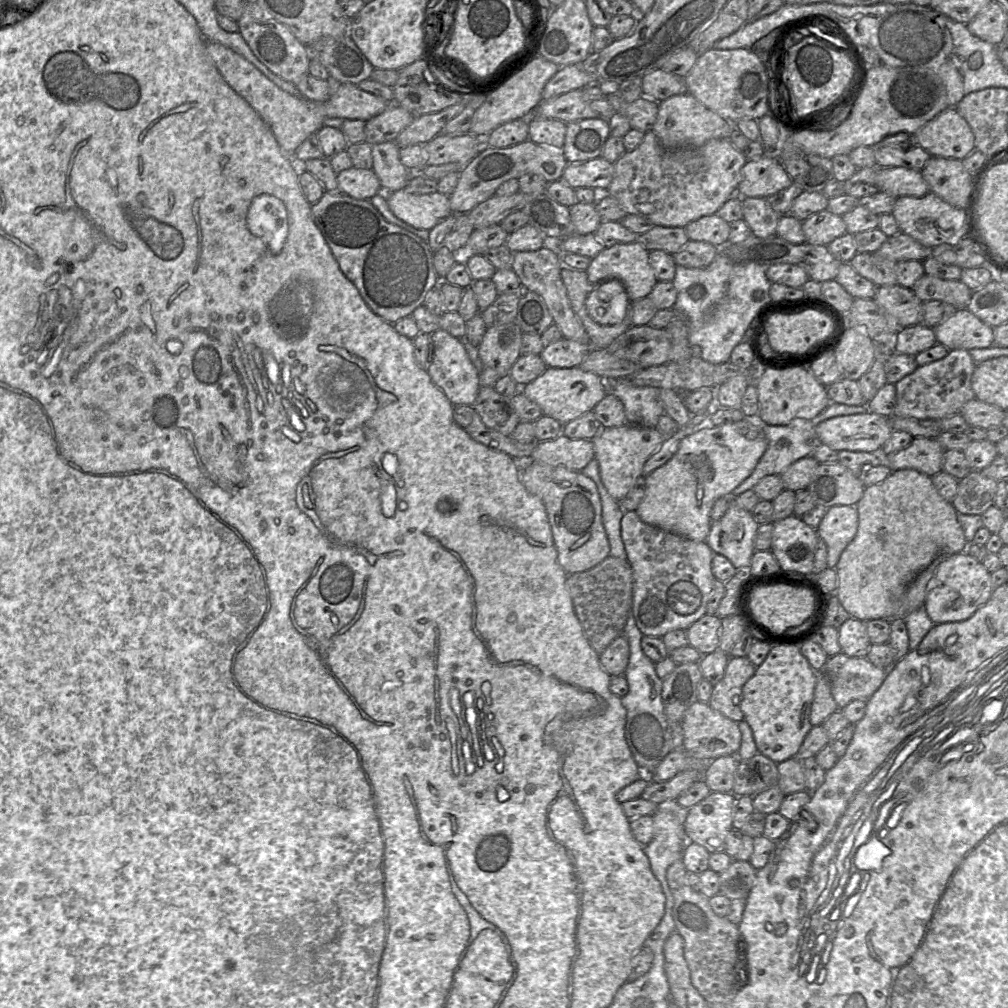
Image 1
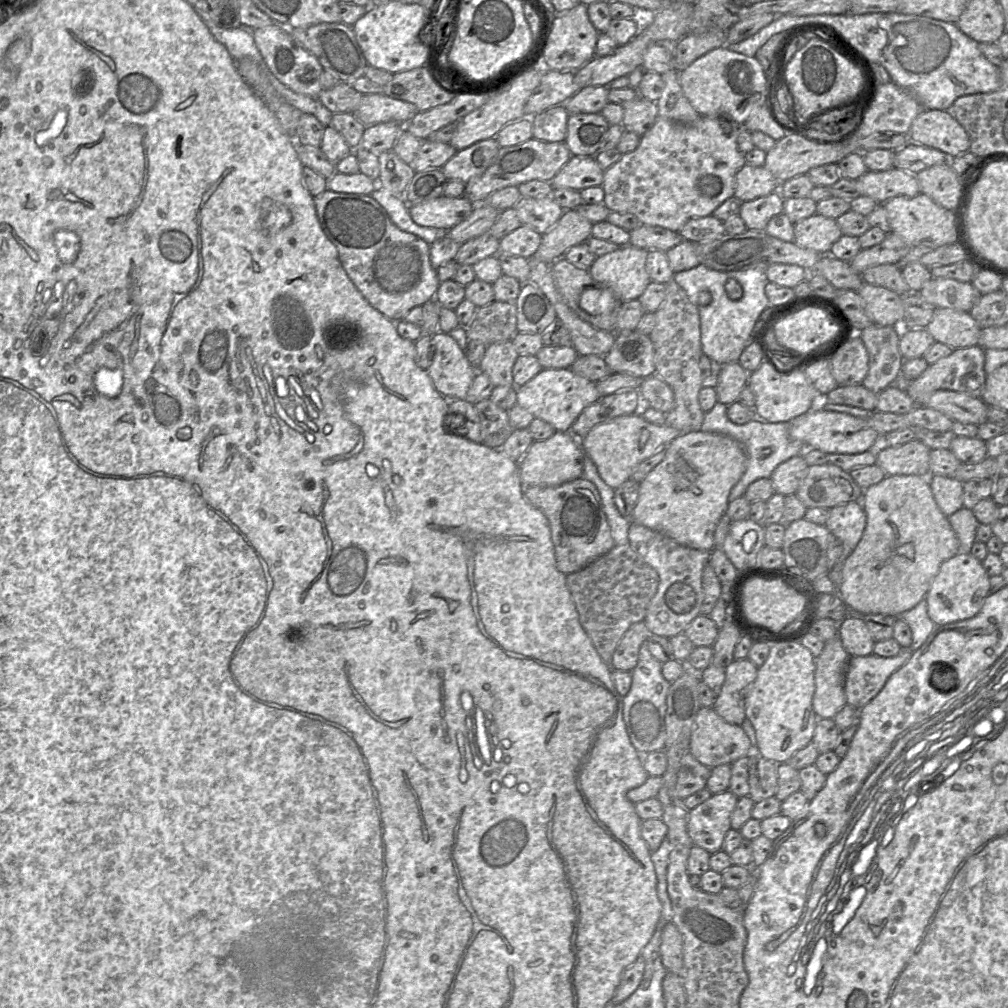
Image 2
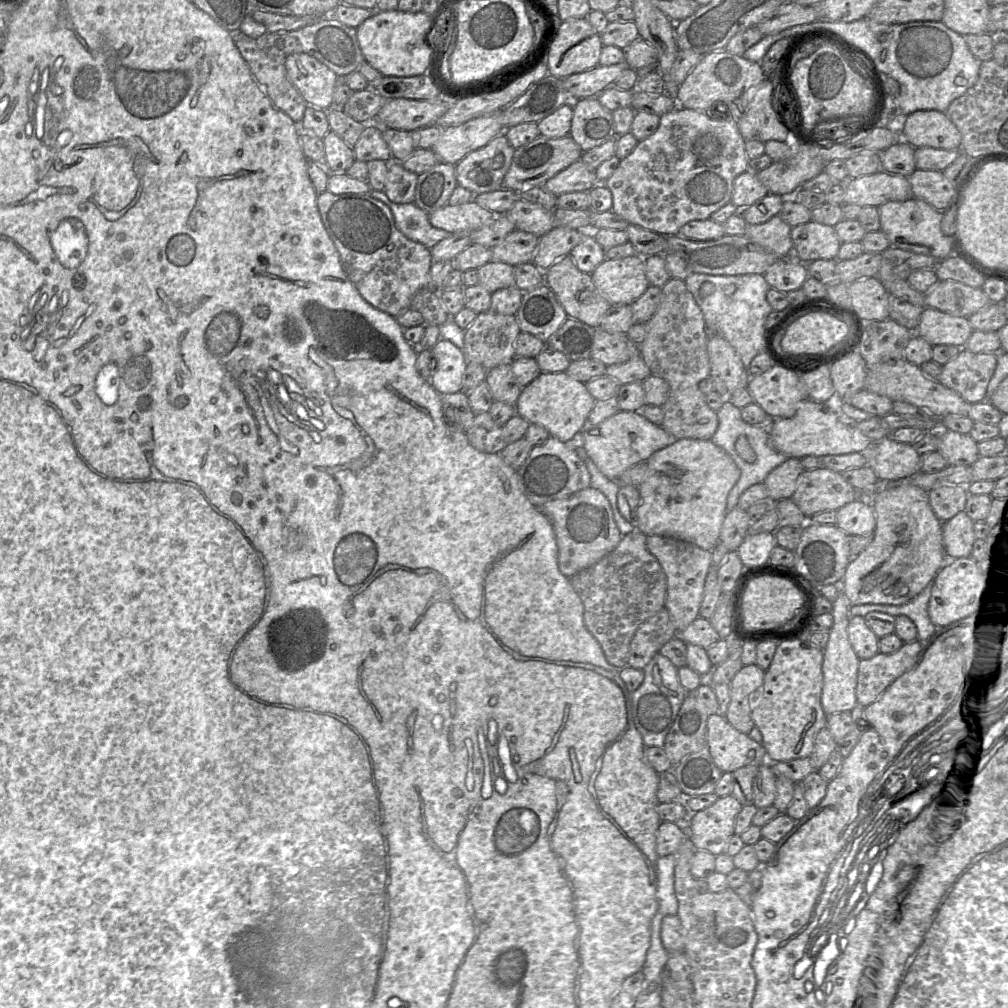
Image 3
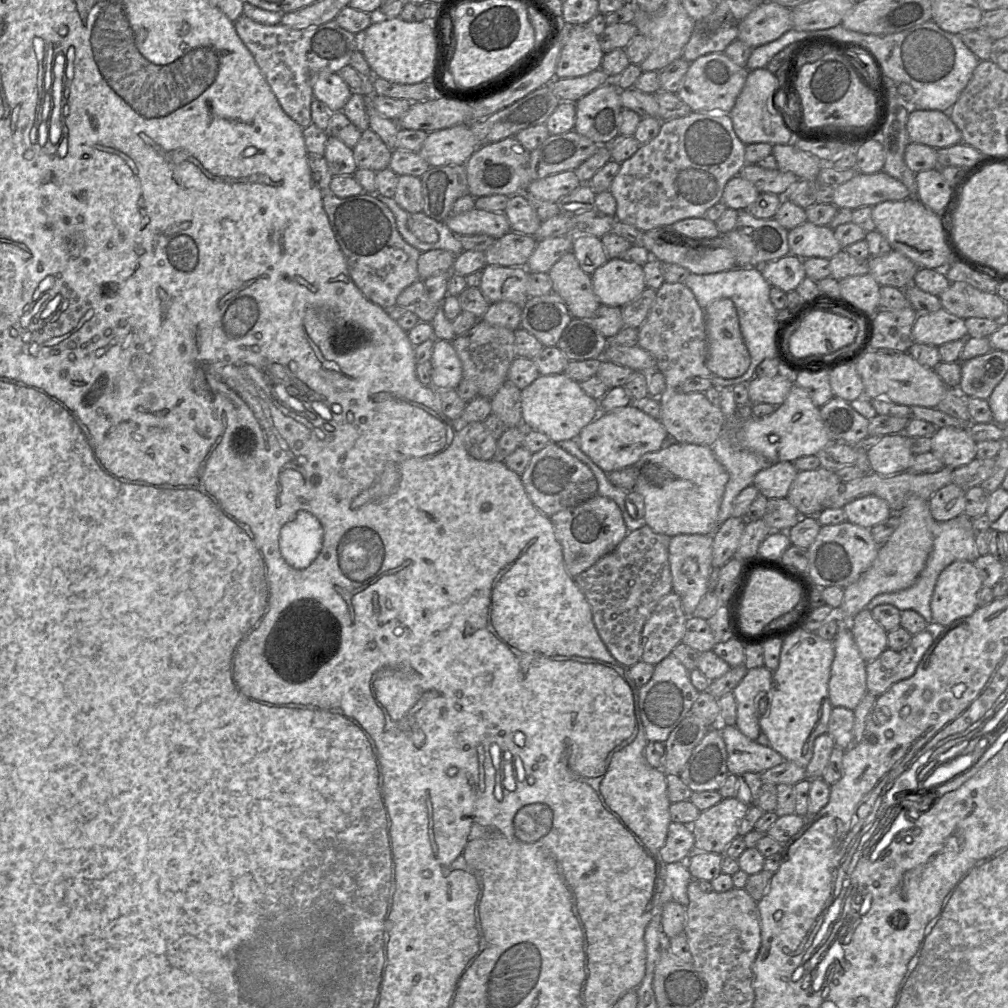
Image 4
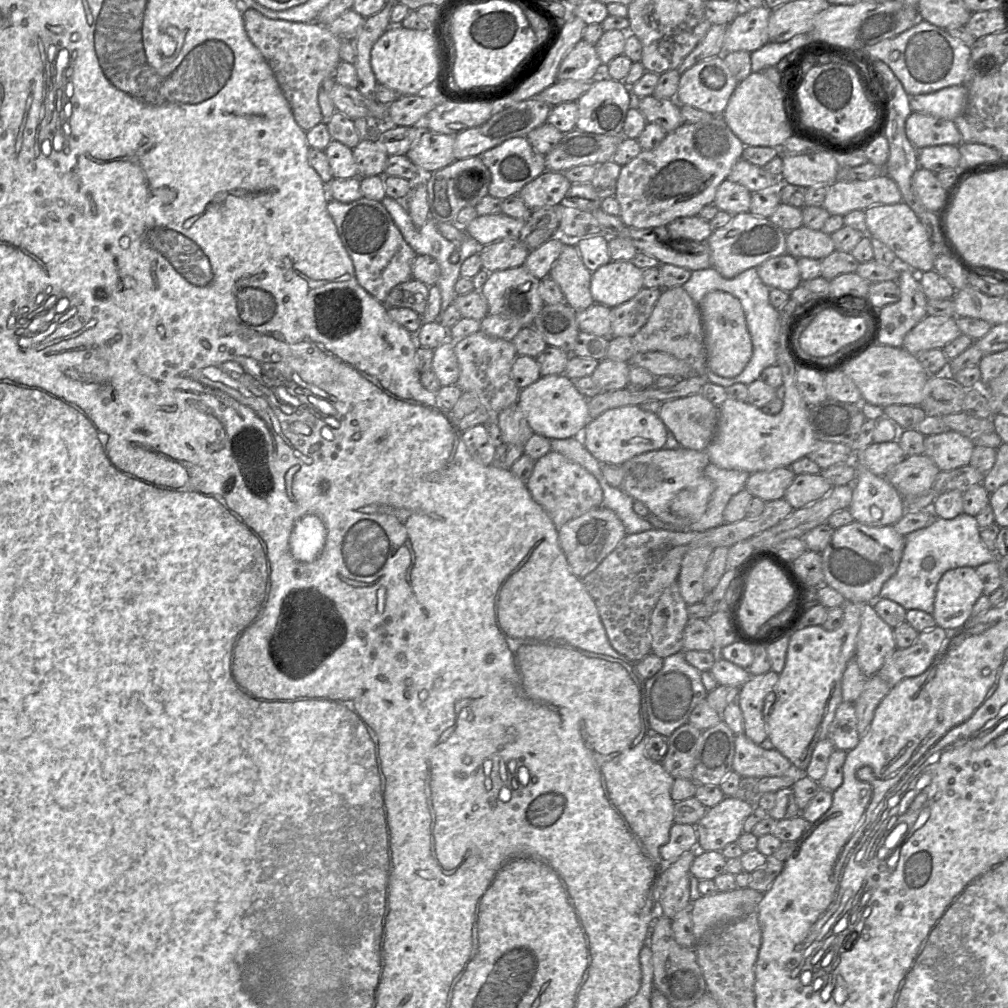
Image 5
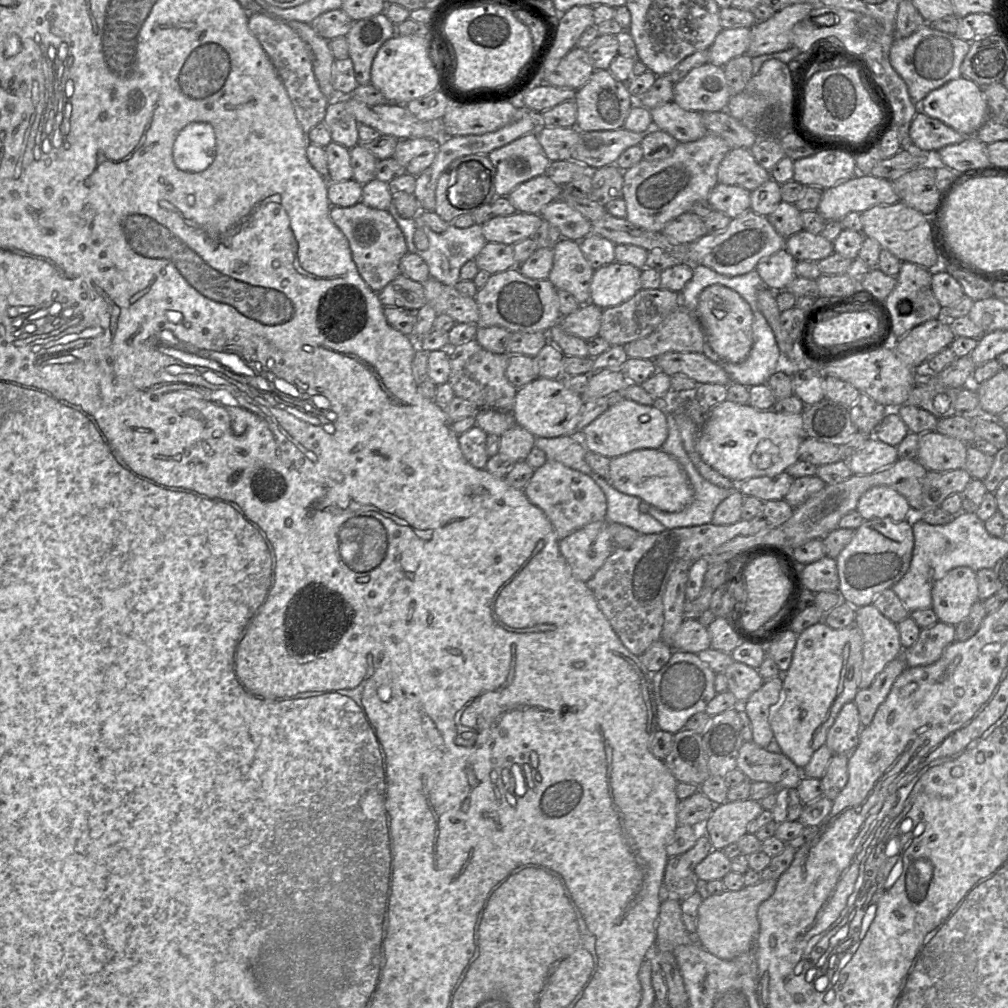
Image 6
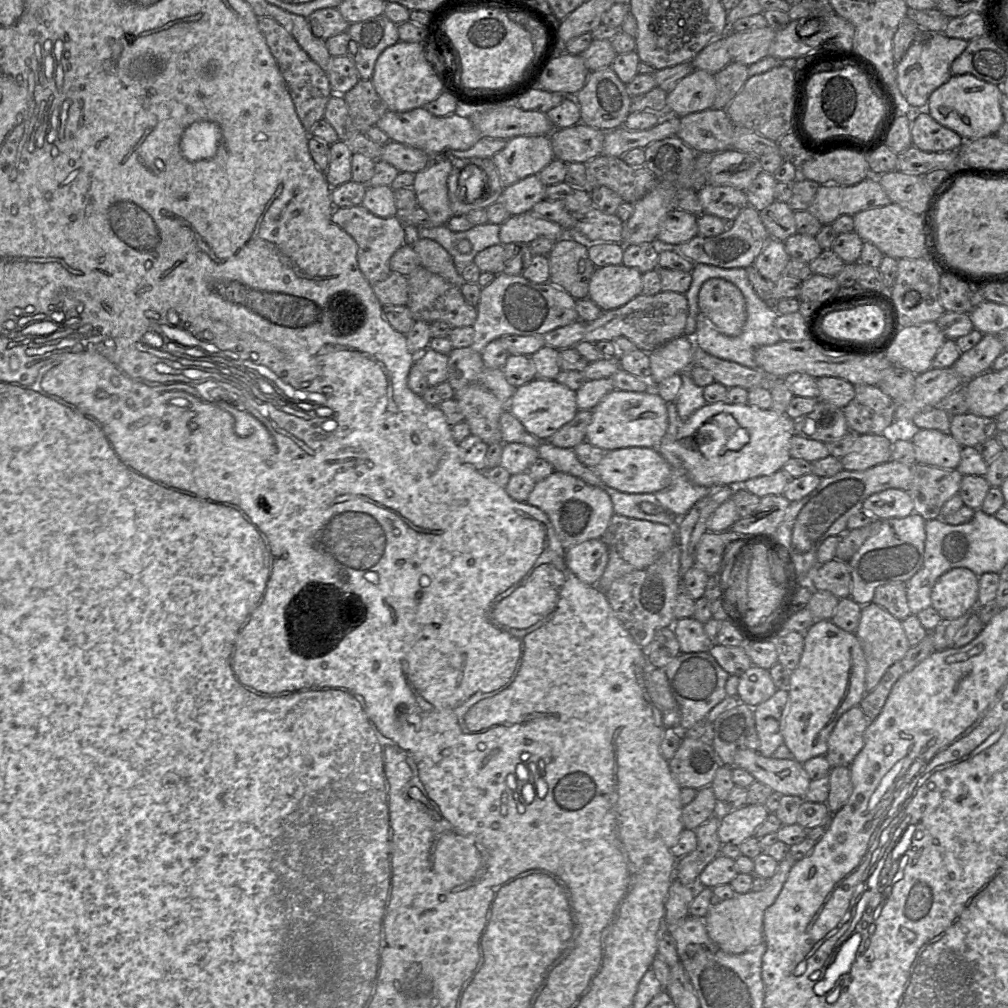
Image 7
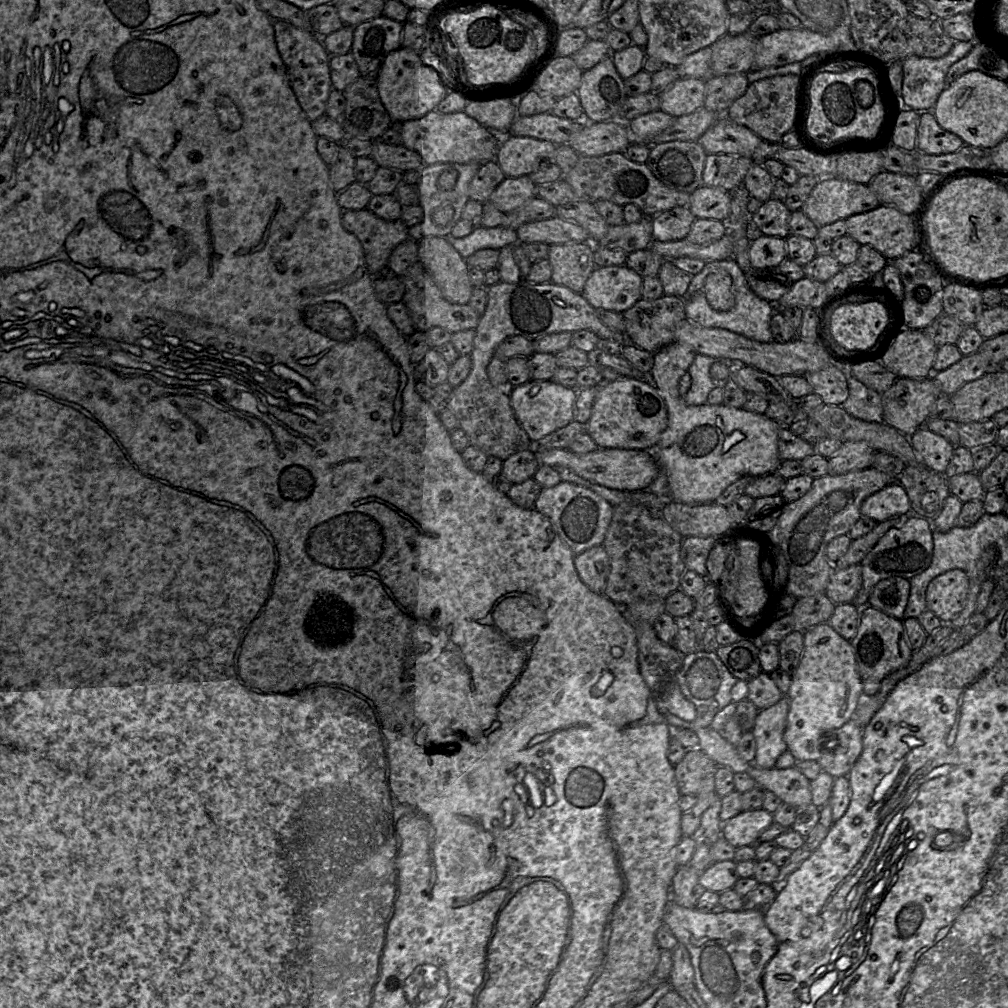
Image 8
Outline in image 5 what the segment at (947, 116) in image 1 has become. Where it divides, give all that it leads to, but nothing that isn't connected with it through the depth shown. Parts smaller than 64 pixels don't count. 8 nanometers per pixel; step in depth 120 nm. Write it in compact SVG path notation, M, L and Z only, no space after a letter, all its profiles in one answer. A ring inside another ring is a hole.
M912 112L905 123L906 136L917 149L950 144L959 146L962 135L954 121L933 115Z

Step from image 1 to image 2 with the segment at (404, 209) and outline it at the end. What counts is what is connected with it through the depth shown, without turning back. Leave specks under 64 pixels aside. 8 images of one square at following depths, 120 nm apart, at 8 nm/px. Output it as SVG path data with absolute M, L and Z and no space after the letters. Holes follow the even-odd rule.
M466 196L437 198L409 205L412 220L420 225L448 231L469 217L477 204Z

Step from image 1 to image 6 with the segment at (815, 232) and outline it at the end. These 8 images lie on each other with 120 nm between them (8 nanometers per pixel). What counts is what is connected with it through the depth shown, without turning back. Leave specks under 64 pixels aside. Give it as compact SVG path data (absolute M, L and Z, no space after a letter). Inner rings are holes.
M801 230L786 238L785 249L796 261L818 262L834 252L833 243L821 234Z

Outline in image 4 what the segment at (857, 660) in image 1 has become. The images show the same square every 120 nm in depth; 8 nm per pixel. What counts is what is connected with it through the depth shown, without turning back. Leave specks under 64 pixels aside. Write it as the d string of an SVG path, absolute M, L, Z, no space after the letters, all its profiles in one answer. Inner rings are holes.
M927 629L923 632L914 634L909 643L901 650L887 648L875 660L866 664L866 687L867 692L878 697L886 692L892 685L911 677L924 654L934 640L934 630Z

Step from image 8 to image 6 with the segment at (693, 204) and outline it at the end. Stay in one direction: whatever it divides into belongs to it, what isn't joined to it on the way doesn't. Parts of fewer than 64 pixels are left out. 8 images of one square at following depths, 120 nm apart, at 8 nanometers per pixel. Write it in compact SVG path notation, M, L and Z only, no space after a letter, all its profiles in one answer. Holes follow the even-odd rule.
M718 183L708 195L707 200L714 210L723 212L730 219L751 210L751 196L747 189Z

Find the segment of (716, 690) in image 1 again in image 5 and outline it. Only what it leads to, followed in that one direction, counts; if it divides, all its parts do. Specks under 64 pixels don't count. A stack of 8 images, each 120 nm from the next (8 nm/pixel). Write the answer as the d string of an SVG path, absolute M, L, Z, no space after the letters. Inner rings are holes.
M772 670L761 675L751 675L738 691L736 702L743 717L743 732L756 744L768 737L762 706L766 694L775 690L778 676Z

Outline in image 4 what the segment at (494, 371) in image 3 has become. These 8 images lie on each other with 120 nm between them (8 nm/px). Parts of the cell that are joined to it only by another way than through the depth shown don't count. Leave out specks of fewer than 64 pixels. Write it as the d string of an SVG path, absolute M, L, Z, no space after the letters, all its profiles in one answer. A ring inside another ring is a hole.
M507 380L491 398L492 413L497 415L508 428L522 424L521 390Z

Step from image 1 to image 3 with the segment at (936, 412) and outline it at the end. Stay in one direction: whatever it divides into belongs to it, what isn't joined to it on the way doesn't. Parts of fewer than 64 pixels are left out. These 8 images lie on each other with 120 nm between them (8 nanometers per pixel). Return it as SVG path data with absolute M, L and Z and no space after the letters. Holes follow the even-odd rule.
M961 348L959 353L942 366L937 381L955 391L968 403L974 404L987 399L987 389L997 366L997 353L974 353Z

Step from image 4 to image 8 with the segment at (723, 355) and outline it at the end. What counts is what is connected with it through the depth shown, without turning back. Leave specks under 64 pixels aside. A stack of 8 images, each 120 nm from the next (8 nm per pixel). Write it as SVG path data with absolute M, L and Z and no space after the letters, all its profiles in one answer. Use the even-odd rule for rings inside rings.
M718 269L707 275L703 293L709 306L715 311L729 311L735 305L733 280L725 269Z

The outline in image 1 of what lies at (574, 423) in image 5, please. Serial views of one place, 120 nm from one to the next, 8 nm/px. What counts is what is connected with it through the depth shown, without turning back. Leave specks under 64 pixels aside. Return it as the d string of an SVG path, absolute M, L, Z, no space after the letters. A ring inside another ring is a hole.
M547 367L535 380L521 387L520 391L541 408L543 415L552 417L565 425L583 414L593 411L608 393L608 386L600 376L584 371L580 367Z

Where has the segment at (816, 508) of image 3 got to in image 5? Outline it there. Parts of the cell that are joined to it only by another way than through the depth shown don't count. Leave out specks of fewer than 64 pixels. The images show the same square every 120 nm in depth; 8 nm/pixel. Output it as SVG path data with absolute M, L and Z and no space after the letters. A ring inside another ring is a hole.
M820 473L796 475L787 488L784 499L793 510L803 508L825 497L833 488Z

